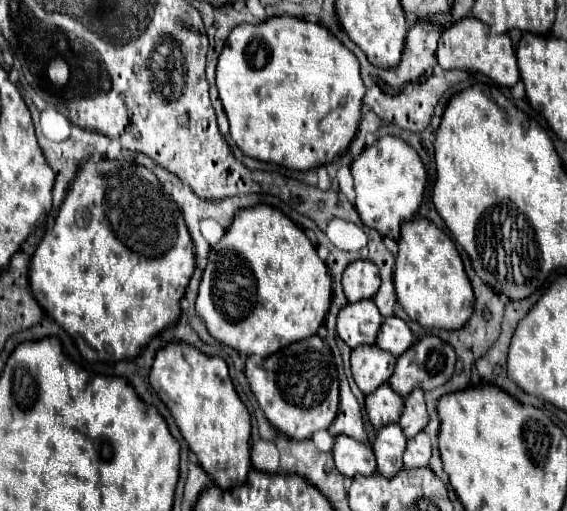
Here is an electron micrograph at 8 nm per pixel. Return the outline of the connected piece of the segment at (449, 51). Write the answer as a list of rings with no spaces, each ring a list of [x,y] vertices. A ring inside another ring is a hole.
[[[465,17],[459,23],[453,23],[443,31],[439,39],[437,59],[443,69],[479,71],[503,87],[513,87],[519,81],[517,57],[515,57],[509,35],[507,33],[491,35],[491,31],[487,31],[487,27],[479,19],[473,19],[473,17]]]

